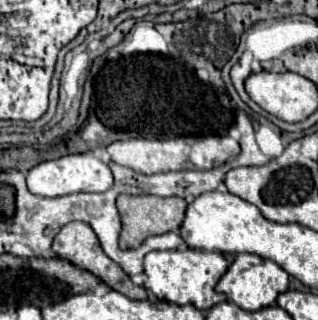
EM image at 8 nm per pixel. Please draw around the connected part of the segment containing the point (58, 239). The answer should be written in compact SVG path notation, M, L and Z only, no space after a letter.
M74 221L74 223L68 223L60 229L60 233L54 237L54 243L52 243L52 251L60 257L60 259L66 259L70 261L72 265L80 267L80 269L86 269L88 273L94 273L102 283L106 283L110 289L130 297L130 299L146 299L146 291L142 287L136 287L130 277L112 261L104 255L94 231L90 229L90 225L86 223L80 223L80 221Z

